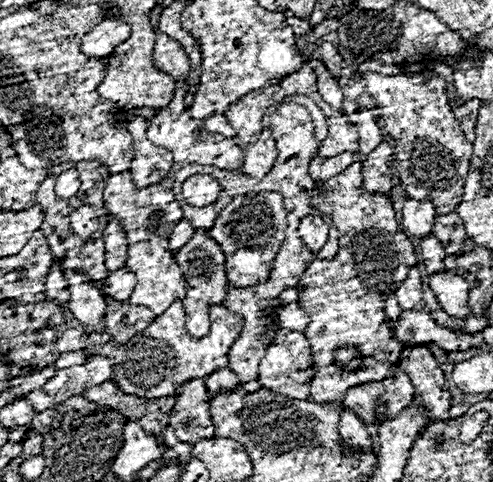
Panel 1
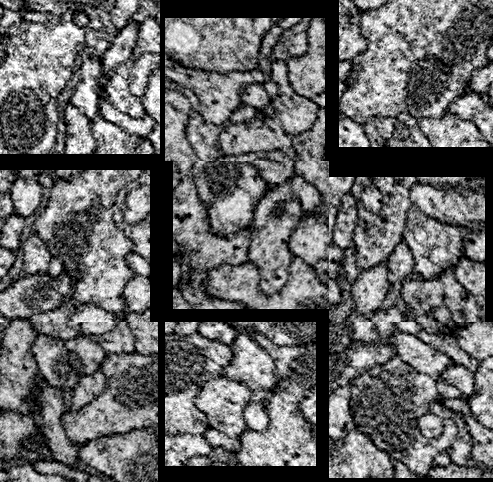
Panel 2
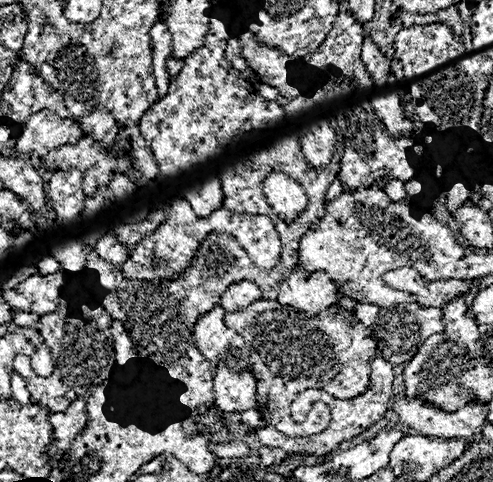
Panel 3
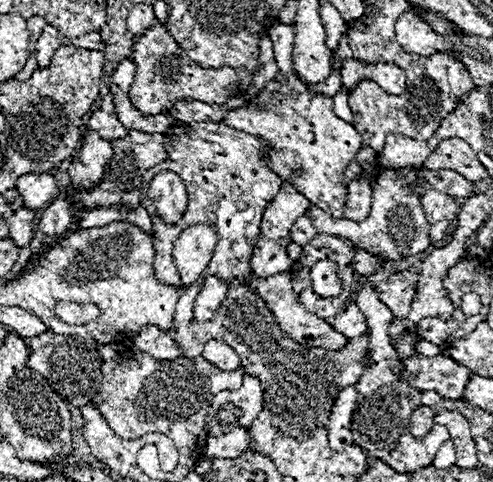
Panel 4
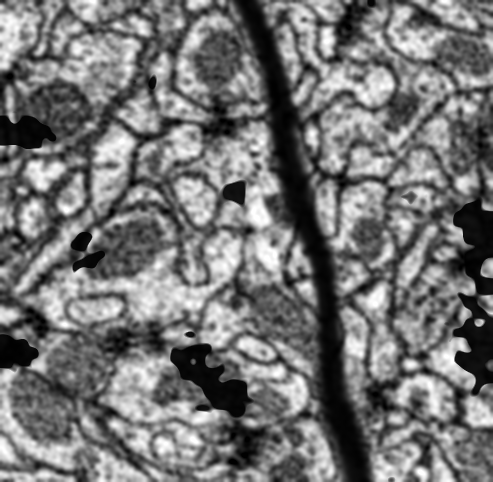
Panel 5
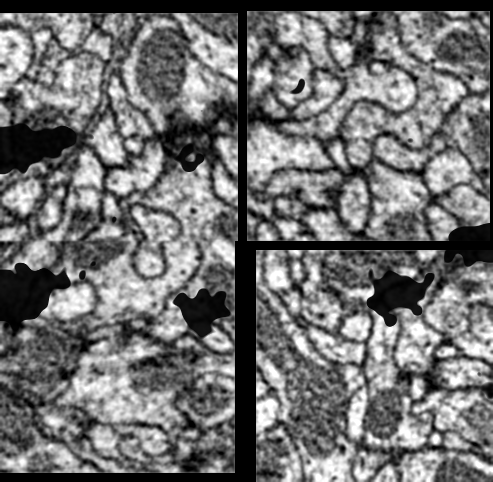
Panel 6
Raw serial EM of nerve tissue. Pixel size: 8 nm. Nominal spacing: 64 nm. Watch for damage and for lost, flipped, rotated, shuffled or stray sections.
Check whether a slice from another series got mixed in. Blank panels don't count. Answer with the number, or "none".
none

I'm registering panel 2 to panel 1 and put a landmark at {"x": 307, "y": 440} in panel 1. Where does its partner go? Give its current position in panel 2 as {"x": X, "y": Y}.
{"x": 141, "y": 393}

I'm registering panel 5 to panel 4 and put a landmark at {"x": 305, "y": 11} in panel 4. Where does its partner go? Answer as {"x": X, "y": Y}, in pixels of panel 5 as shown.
{"x": 279, "y": 20}

